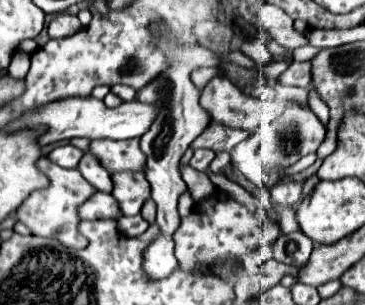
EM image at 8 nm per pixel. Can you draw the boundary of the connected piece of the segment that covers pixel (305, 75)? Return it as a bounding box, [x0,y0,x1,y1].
[277,62,311,88]

